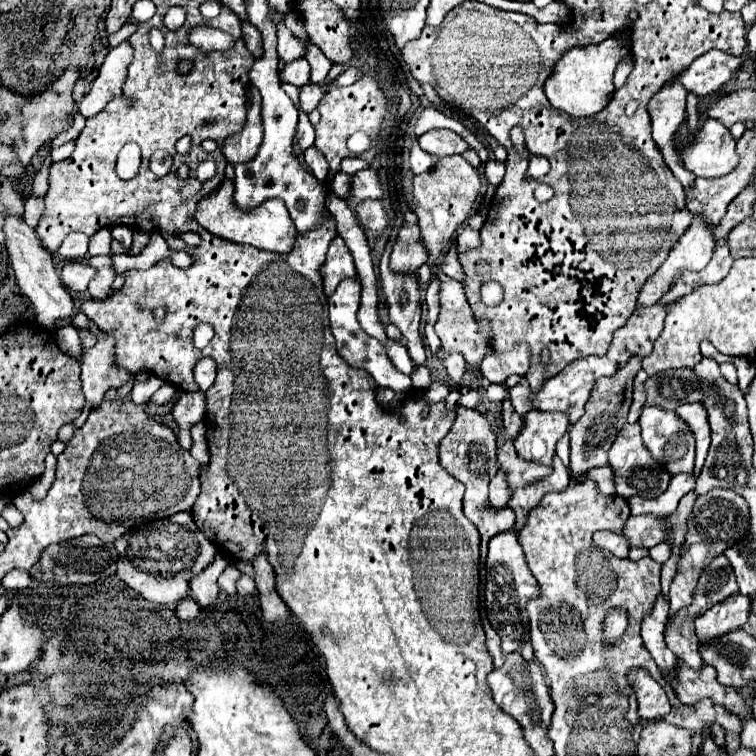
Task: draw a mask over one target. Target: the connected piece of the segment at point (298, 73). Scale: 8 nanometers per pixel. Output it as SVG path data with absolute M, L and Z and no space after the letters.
M304 57L284 65L284 69L278 71L280 81L292 83L294 87L304 87L310 83L310 65Z

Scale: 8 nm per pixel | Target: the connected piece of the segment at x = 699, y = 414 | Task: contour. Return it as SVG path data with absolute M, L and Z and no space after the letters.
M688 403L688 405L676 407L674 413L684 423L688 423L688 427L694 433L694 439L696 439L696 463L694 463L692 475L694 475L694 479L698 479L700 469L704 465L704 459L706 459L706 453L708 453L708 447L710 447L710 427L708 427L708 419L704 415L704 409L700 409L698 403Z

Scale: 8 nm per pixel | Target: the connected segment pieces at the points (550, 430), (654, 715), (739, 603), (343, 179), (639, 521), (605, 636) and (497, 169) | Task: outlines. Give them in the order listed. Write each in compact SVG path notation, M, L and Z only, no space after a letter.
M528 411L524 415L524 427L520 437L514 441L518 453L542 465L550 465L558 439L568 431L570 421L564 413L542 413Z
M632 669L628 673L628 683L634 691L638 703L638 715L642 719L654 721L670 713L670 703L664 689L644 669Z
M736 593L732 599L724 599L724 603L716 603L716 607L708 609L704 615L696 617L696 635L700 645L706 645L714 639L724 637L740 629L748 621L750 599Z
M338 172L337 174L335 174L332 181L327 177L324 180L324 184L328 186L328 189L332 191L333 194L343 199L346 199L346 197L348 197L348 191L350 190L351 180L352 177L350 175L344 172Z
M648 513L630 517L622 529L622 537L628 539L630 547L654 547L666 537L666 533L662 531L662 525L656 521L656 517Z
M624 607L608 609L606 619L602 623L602 643L612 645L612 643L620 641L626 627L628 627L628 611Z
M488 161L484 167L486 167L488 181L490 181L492 185L500 185L500 177L502 177L502 173L504 173L502 163L498 163L498 161Z

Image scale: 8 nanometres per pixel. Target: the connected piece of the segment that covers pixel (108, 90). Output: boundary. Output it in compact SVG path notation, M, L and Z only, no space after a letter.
M122 41L118 47L110 49L104 65L100 67L100 75L92 83L92 89L80 103L80 113L84 117L92 117L100 113L108 101L122 95L122 85L126 81L126 69L132 63L132 45Z

